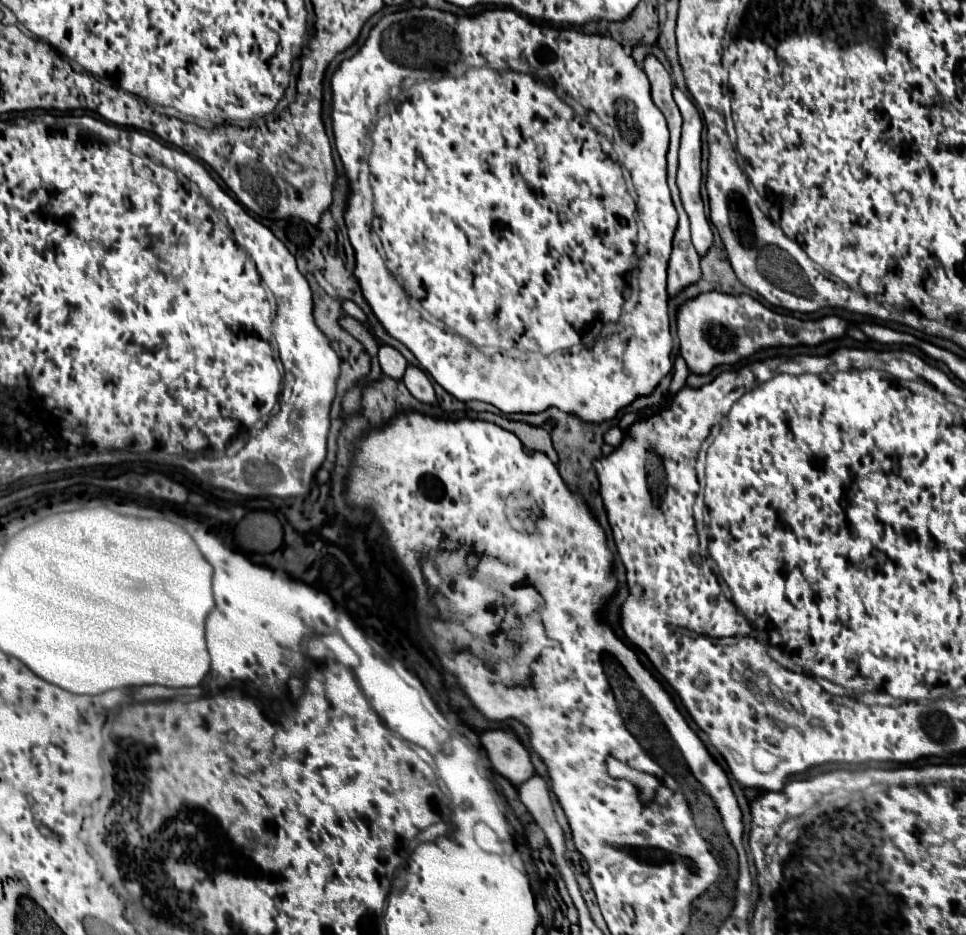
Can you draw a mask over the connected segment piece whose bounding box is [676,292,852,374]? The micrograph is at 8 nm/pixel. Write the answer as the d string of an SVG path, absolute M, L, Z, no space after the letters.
M704 292L678 306L676 328L680 338L680 354L688 368L696 374L708 374L718 364L736 364L760 348L770 346L816 346L824 340L840 338L852 324L842 316L824 316L818 320L800 320L788 314L778 314L750 294L722 294Z

